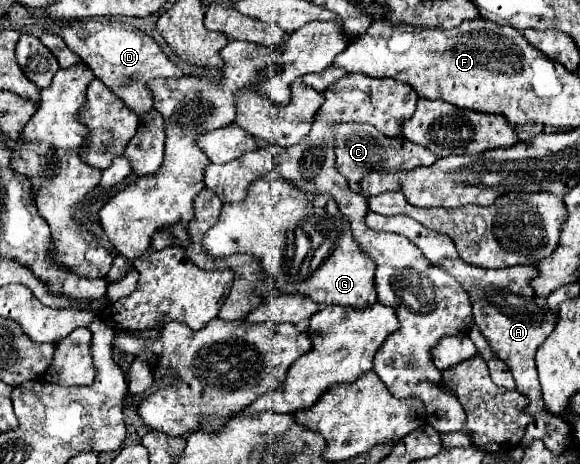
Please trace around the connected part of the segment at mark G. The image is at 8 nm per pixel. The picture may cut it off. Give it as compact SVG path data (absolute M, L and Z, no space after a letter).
M276 171L256 179L248 187L248 195L240 203L224 203L216 225L204 237L204 251L216 257L230 257L236 253L250 253L262 261L266 281L258 285L266 299L274 293L302 293L312 297L320 307L342 305L342 307L370 307L376 303L374 289L374 259L360 249L354 241L348 219L336 207L336 201L324 193L306 193L288 183Z

